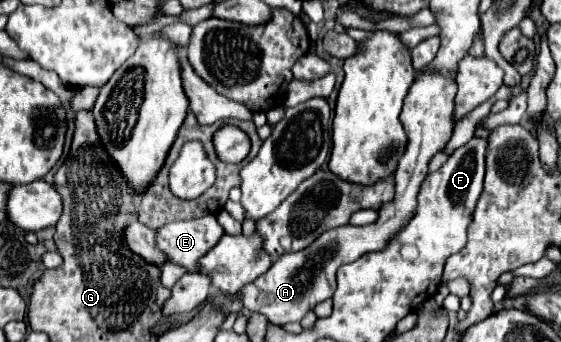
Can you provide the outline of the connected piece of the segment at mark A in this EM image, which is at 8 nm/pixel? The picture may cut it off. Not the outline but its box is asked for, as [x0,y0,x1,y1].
[238,72,456,326]

